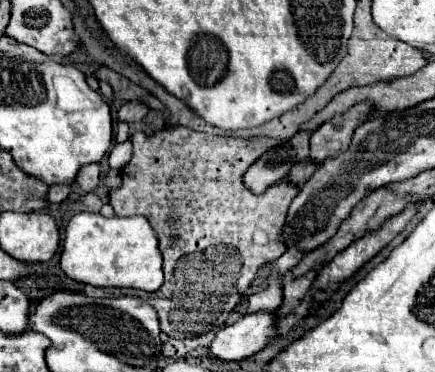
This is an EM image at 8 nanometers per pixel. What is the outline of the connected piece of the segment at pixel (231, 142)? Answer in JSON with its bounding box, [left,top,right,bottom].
[110,126,298,338]

